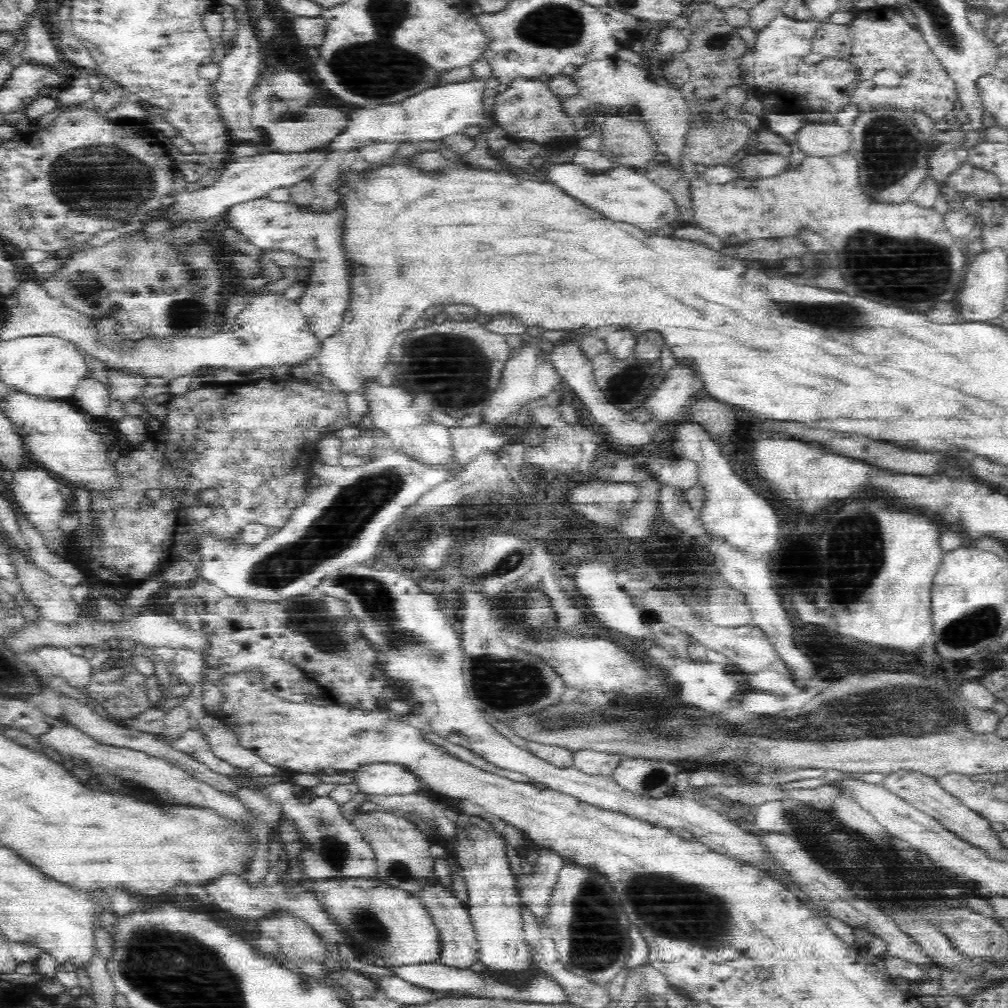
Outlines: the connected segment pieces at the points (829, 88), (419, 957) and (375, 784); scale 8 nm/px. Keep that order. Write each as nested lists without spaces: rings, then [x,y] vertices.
[[[780,14],[768,21],[763,27],[756,29],[756,40],[752,46],[744,49],[744,52],[734,60],[739,70],[738,82],[748,91],[760,99],[764,106],[764,114],[772,113],[796,113],[802,112],[838,112],[848,104],[855,93],[856,88],[862,83],[861,68],[848,55],[836,55],[824,57],[815,63],[806,63],[801,56],[808,54],[811,49],[811,38],[814,33],[826,24],[824,19],[792,20]]]
[[[375,877],[371,880],[368,880],[366,878],[350,878],[314,881],[314,883],[316,885],[313,889],[316,891],[316,894],[318,894],[319,899],[320,901],[322,901],[324,907],[326,907],[326,911],[330,913],[332,920],[335,920],[336,922],[344,925],[344,928],[346,928],[346,931],[348,931],[348,935],[351,936],[351,941],[355,942],[355,944],[358,945],[360,949],[363,949],[367,953],[368,956],[366,960],[370,964],[376,964],[378,966],[384,966],[389,964],[410,964],[430,962],[440,958],[440,938],[438,938],[436,927],[434,926],[434,923],[429,916],[429,912],[421,899],[417,899],[415,896],[410,896],[407,892],[404,892],[403,890],[400,890],[398,888],[388,887],[386,884],[382,883]]]
[[[370,763],[353,771],[353,784],[364,793],[406,795],[417,792],[423,785],[405,768],[390,763]]]

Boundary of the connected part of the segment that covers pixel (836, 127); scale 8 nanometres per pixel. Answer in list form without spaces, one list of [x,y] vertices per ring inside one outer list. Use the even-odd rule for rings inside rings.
[[[809,122],[798,132],[800,149],[812,155],[837,155],[851,149],[851,129],[838,122]]]

